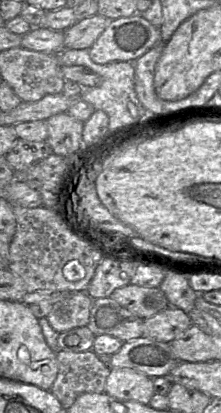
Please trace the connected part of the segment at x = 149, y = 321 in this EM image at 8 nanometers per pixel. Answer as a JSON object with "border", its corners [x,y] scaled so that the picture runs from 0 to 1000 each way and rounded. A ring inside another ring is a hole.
{"border":[[[765,741],[697,765],[647,772],[643,816],[765,831],[869,785],[851,758],[805,743]]]}

